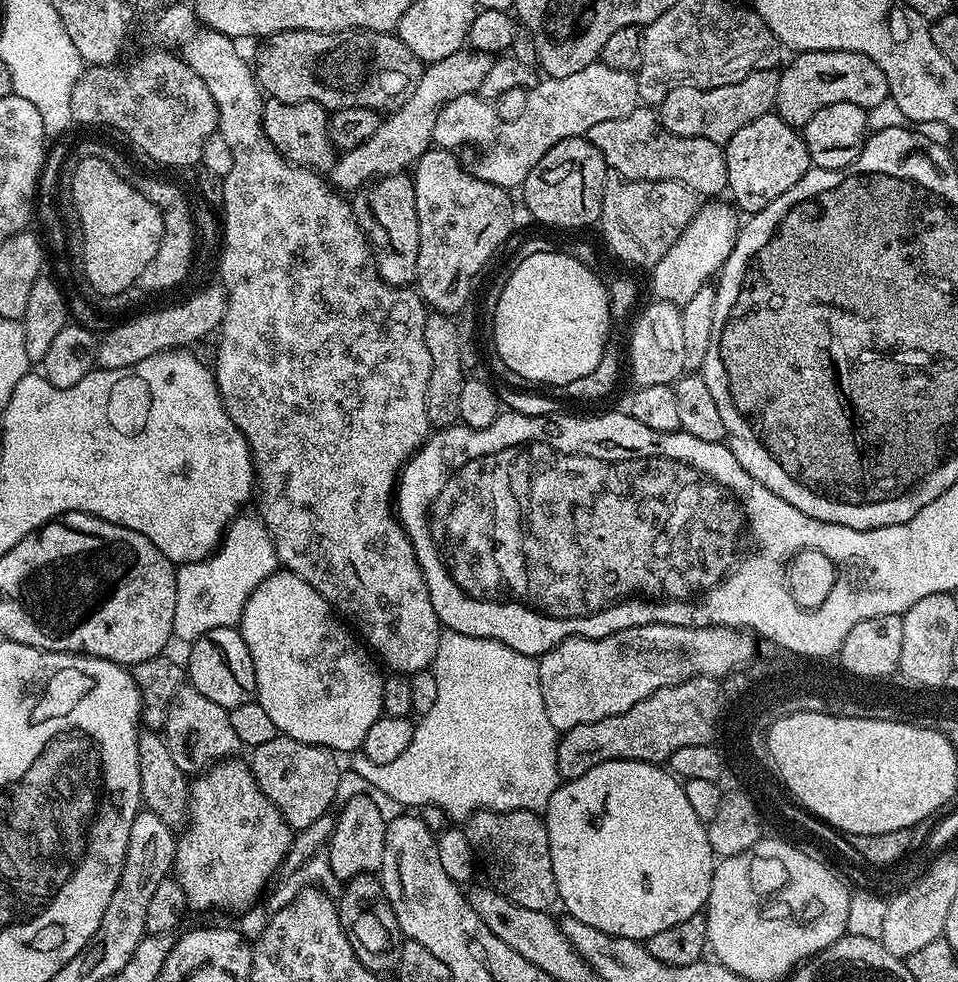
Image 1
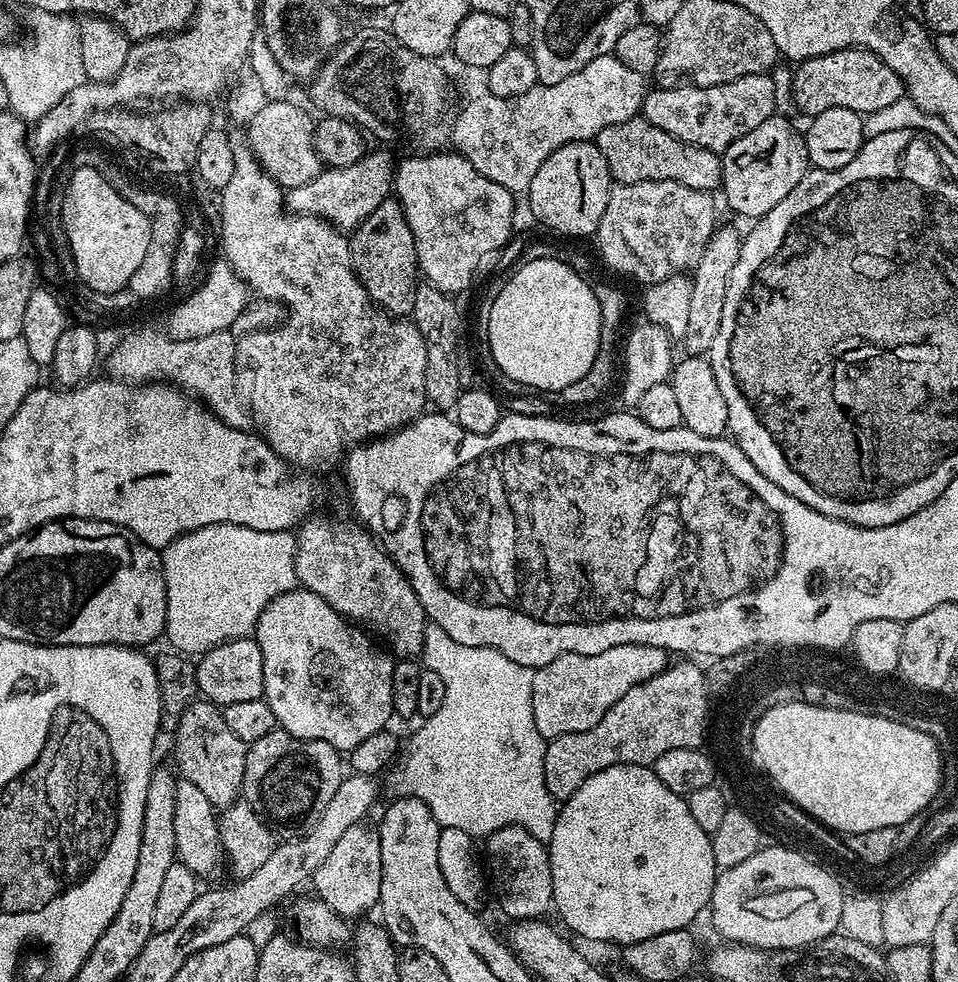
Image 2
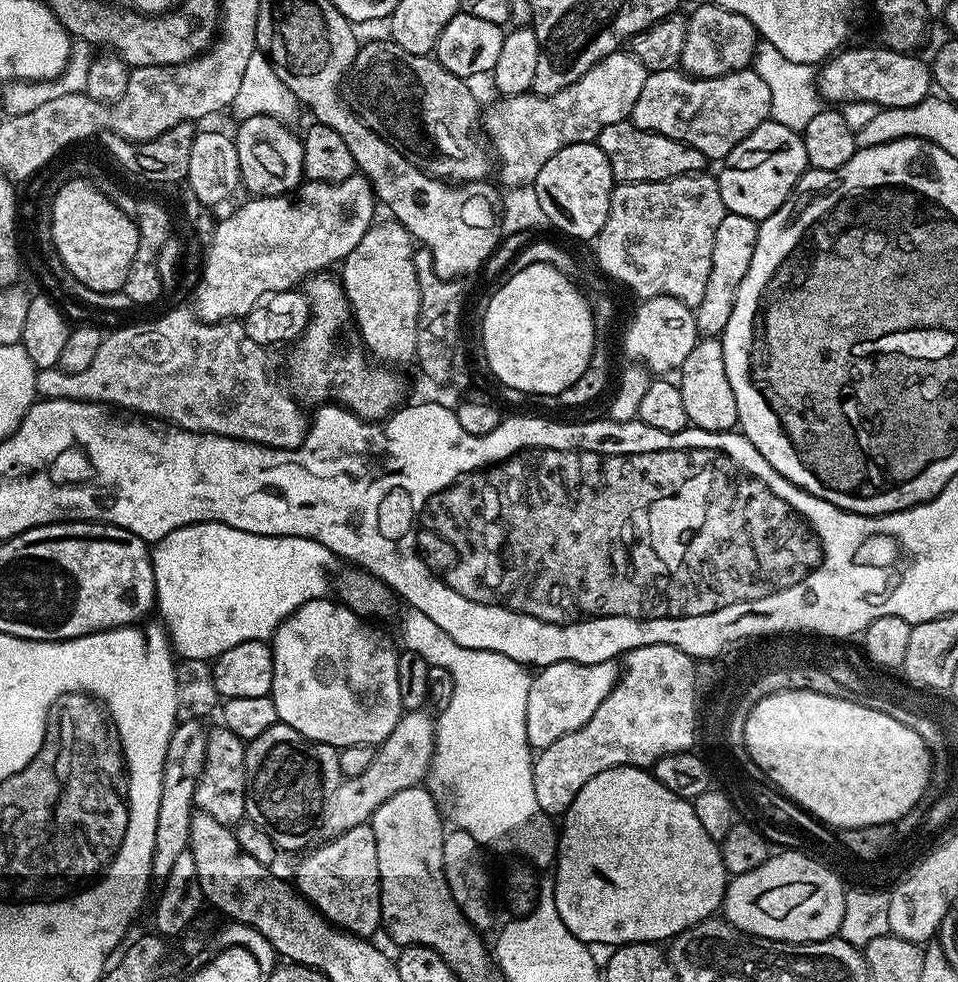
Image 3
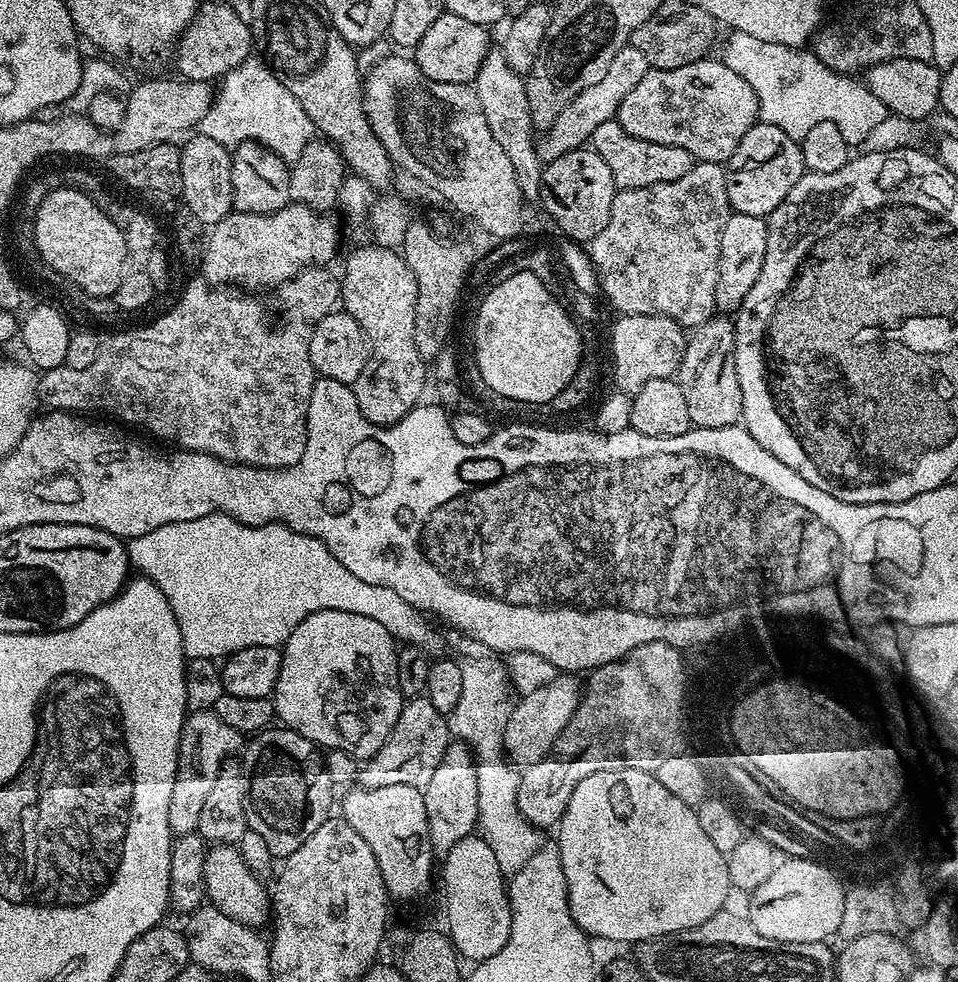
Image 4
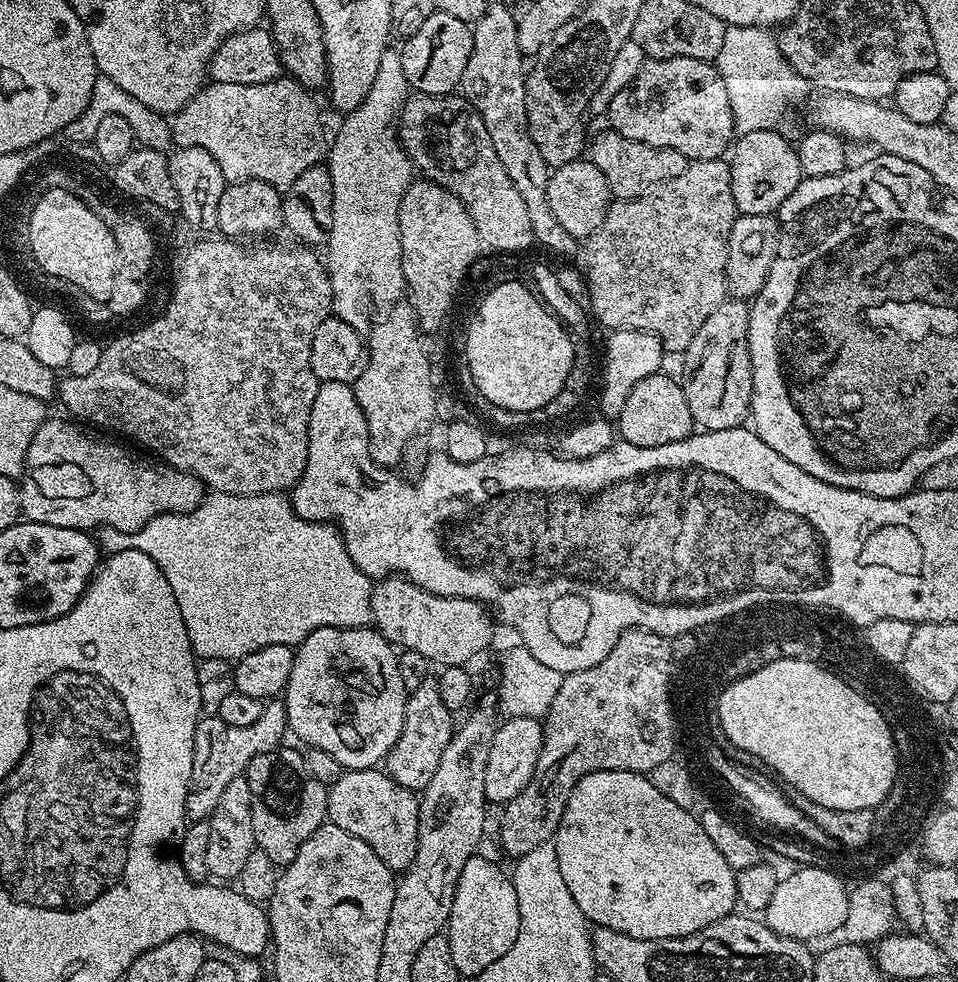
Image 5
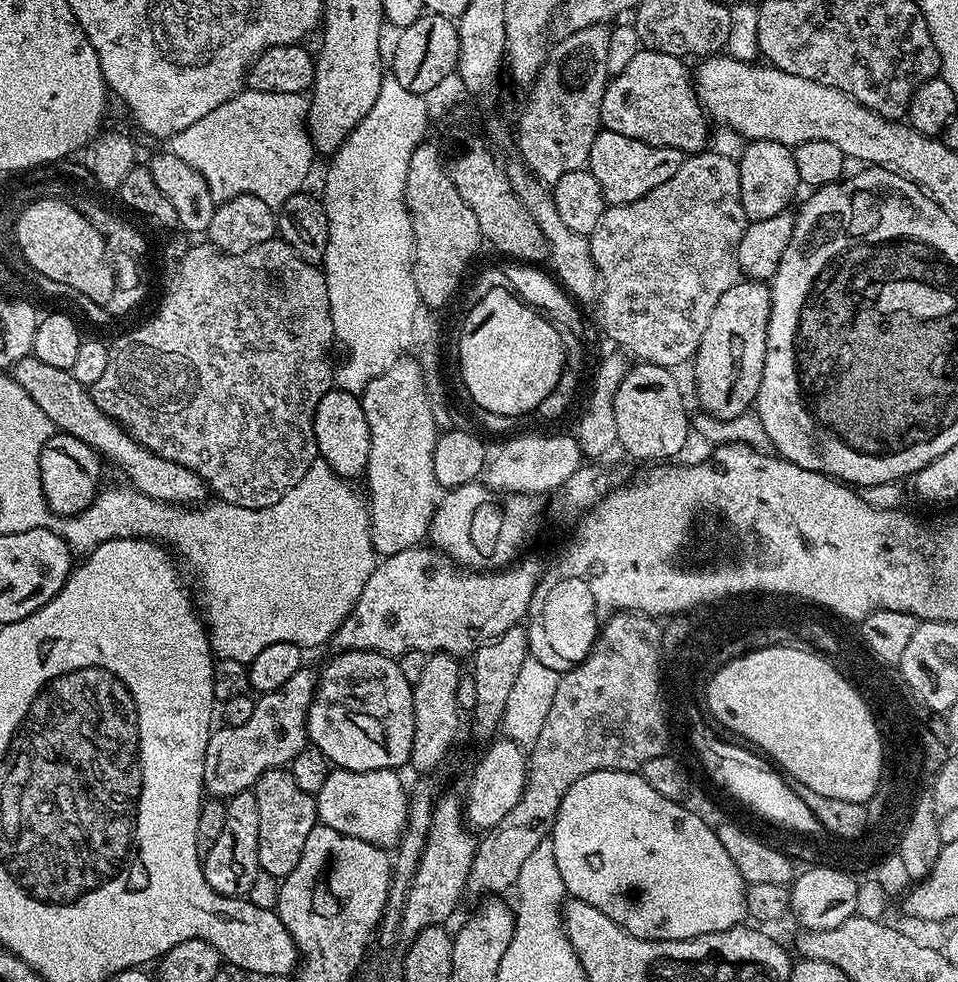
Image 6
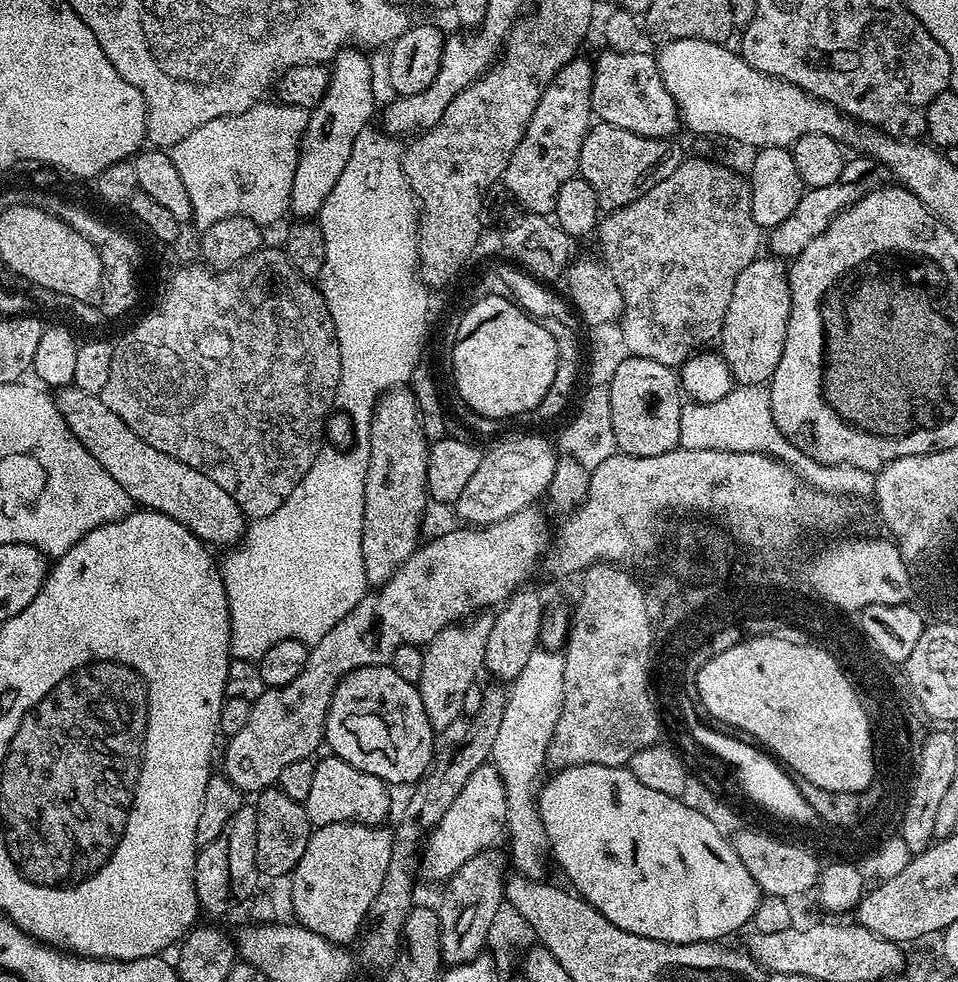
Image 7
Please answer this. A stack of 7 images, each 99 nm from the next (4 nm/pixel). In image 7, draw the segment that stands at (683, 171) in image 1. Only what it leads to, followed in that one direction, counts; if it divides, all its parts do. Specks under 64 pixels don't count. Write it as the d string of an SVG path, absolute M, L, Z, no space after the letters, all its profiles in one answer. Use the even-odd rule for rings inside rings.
M593 123L582 142L579 175L594 186L601 209L605 213L613 212L622 206L630 206L630 202L642 198L650 186L658 186L662 178L670 178L670 174L678 170L686 152L676 142L672 138L646 138L642 134L630 134L630 130L618 126Z

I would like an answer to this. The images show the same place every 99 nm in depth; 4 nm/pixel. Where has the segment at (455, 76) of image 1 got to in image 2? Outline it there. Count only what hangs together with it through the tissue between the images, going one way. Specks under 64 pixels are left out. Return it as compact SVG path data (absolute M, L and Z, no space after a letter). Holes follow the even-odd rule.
M369 151L354 166L325 167L306 186L287 189L286 207L302 216L321 216L341 230L354 230L386 199L394 188L394 159L388 152Z

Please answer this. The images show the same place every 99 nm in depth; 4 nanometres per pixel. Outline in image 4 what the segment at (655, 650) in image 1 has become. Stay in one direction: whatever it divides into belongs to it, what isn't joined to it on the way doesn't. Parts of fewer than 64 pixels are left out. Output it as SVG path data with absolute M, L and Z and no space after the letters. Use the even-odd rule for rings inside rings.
M558 674L553 680L546 682L546 686L538 686L538 690L523 693L513 703L504 731L504 751L513 765L536 764L543 756L547 756L558 734L562 734L566 722L570 722L580 701L582 684L576 680L579 679L575 675Z

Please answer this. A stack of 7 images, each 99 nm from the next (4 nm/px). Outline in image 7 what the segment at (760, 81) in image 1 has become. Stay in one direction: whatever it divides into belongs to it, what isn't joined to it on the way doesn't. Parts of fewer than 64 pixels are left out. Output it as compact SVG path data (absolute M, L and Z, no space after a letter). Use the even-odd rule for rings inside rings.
M604 50L600 57L595 57L592 65L592 110L595 119L601 124L618 126L622 130L630 130L630 134L642 134L646 138L662 140L675 137L675 132L682 128L680 112L676 109L674 98L664 88L660 71L656 69L656 56L644 51Z

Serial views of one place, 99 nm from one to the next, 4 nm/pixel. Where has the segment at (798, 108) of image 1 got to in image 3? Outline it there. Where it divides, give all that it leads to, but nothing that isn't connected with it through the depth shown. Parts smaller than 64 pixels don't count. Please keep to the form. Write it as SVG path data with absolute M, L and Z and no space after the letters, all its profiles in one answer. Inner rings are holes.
M852 48L831 55L824 61L816 77L819 94L825 101L833 100L833 105L870 102L879 109L890 107L910 107L930 96L934 88L931 67L919 60L919 55L896 52L893 48Z

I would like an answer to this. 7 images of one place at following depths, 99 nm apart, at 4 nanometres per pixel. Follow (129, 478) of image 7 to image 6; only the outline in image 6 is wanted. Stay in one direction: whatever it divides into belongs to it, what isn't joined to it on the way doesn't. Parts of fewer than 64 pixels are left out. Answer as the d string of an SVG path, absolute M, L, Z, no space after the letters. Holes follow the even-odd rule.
M29 354L12 365L10 375L18 382L18 386L22 386L22 390L26 390L26 394L30 394L30 398L34 398L34 402L38 402L38 406L42 406L42 414L46 414L46 418L50 418L53 429L59 430L65 436L73 436L86 442L86 446L94 449L107 463L109 460L114 467L121 468L132 479L129 480L131 487L138 489L143 496L149 496L167 504L196 506L205 499L204 495L209 495L208 485L201 476L194 474L194 470L186 470L186 466L178 466L178 462L170 462L166 458L146 450L146 446L138 443L122 425L111 420L102 410L98 410L91 391L82 382L78 382L78 378L74 378L69 369L49 366L47 362L42 362L36 356Z

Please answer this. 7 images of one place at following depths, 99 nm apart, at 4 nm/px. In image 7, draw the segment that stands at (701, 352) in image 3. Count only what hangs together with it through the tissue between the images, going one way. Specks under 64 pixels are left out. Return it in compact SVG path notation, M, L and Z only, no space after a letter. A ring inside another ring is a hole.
M764 254L752 260L738 274L738 282L734 282L734 294L730 294L730 306L726 306L726 318L718 337L718 351L737 385L767 385L778 366L778 358L782 358L792 305L788 270L789 265L783 259Z

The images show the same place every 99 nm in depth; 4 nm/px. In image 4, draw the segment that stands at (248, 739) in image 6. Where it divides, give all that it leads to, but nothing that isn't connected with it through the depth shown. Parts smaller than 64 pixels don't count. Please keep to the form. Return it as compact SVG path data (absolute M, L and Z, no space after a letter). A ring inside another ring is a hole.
M189 711L185 715L184 729L180 735L178 770L174 778L174 791L170 794L170 830L173 837L196 831L198 818L202 818L202 806L206 806L206 797L210 795L214 782L218 782L218 770L225 760L235 757L241 748L242 734L238 730L230 730L230 726L226 726L215 711Z

